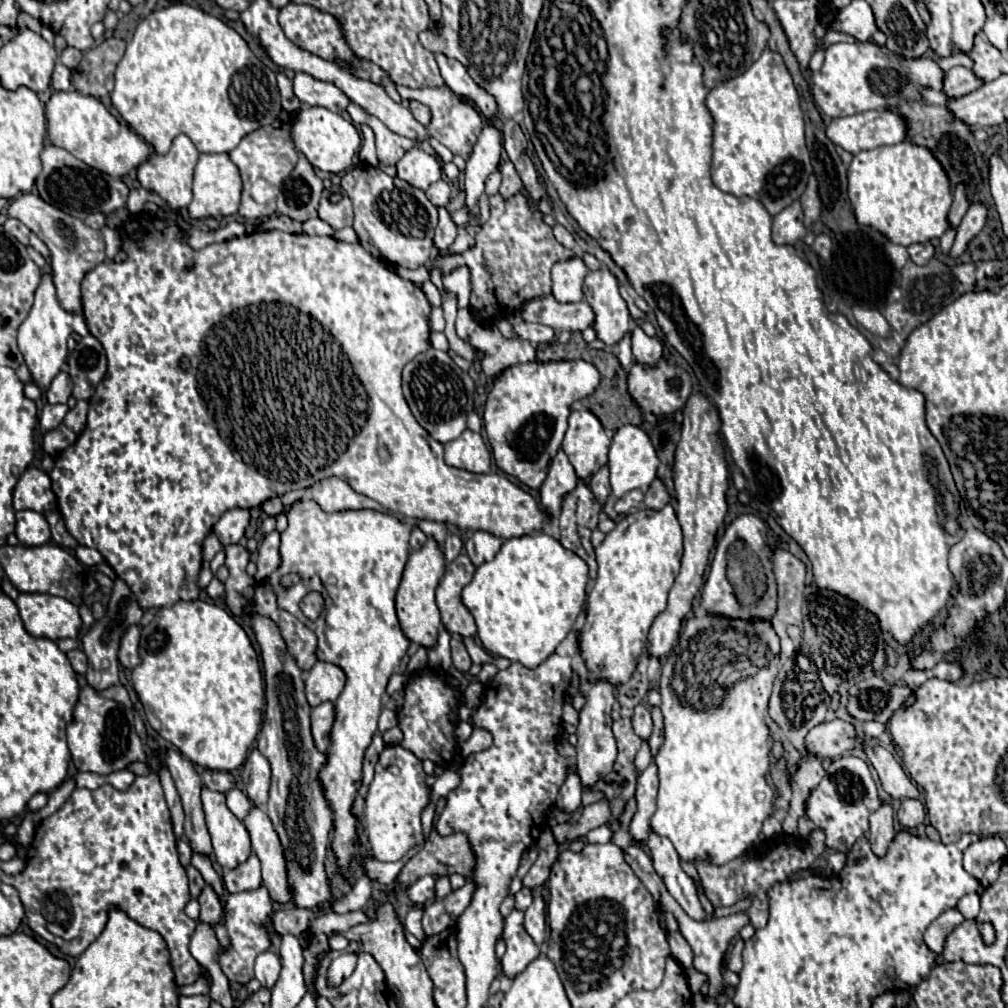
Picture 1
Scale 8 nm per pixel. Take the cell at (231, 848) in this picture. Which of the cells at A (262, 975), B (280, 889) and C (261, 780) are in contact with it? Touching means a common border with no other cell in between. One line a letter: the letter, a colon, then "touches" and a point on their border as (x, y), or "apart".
A: apart
B: touches (248, 834)
C: apart

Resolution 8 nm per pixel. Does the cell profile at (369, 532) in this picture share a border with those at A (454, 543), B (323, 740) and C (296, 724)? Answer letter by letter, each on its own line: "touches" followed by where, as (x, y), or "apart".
A: apart
B: touches (332, 727)
C: touches (325, 797)

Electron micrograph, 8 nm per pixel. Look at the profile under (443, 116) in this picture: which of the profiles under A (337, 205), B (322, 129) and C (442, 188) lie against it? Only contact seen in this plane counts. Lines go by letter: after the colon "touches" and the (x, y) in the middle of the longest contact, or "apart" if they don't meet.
A: apart
B: apart
C: apart

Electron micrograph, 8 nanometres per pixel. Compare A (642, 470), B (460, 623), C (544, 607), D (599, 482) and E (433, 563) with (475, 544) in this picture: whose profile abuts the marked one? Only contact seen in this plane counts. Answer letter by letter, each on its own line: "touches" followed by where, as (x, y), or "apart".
A: apart
B: touches (469, 558)
C: touches (494, 557)
D: apart
E: apart

